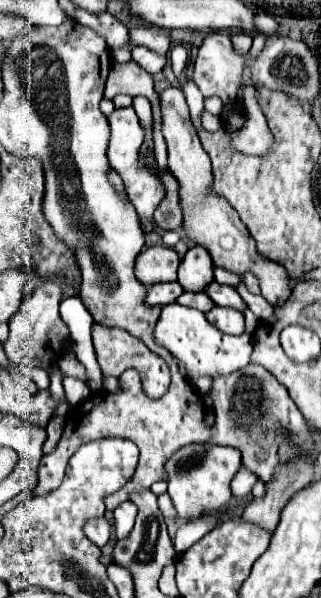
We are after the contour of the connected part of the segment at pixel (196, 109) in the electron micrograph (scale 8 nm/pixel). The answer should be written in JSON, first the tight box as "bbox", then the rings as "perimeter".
{"bbox":[181,80,205,130],"perimeter":[[[183,80],[181,88],[183,88],[185,98],[187,98],[187,106],[189,106],[189,112],[191,112],[191,122],[199,130],[201,128],[201,114],[203,114],[203,100],[205,98],[199,94],[197,86],[191,80]]]}

